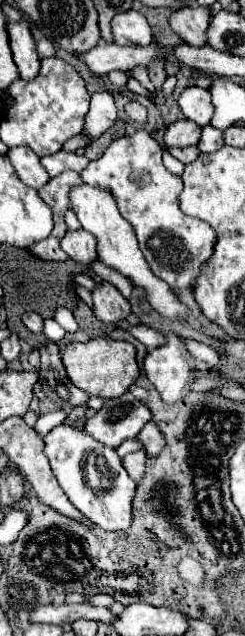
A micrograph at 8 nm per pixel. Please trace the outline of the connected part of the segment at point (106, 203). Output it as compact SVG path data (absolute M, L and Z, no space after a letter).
M80 184L80 186L74 186L70 190L70 202L72 202L72 210L76 212L80 224L84 230L88 230L90 234L96 236L98 240L98 258L108 264L110 268L118 270L120 274L124 274L134 286L140 286L146 290L148 294L148 302L166 318L182 318L186 320L188 318L188 308L176 300L176 294L172 292L170 286L166 286L166 282L162 282L160 278L156 278L152 274L152 270L148 268L140 248L138 248L138 242L136 242L136 234L134 230L130 228L130 224L120 216L118 212L118 206L112 198L110 192L106 190L100 190L100 188L94 188L94 186L86 186L86 184Z

